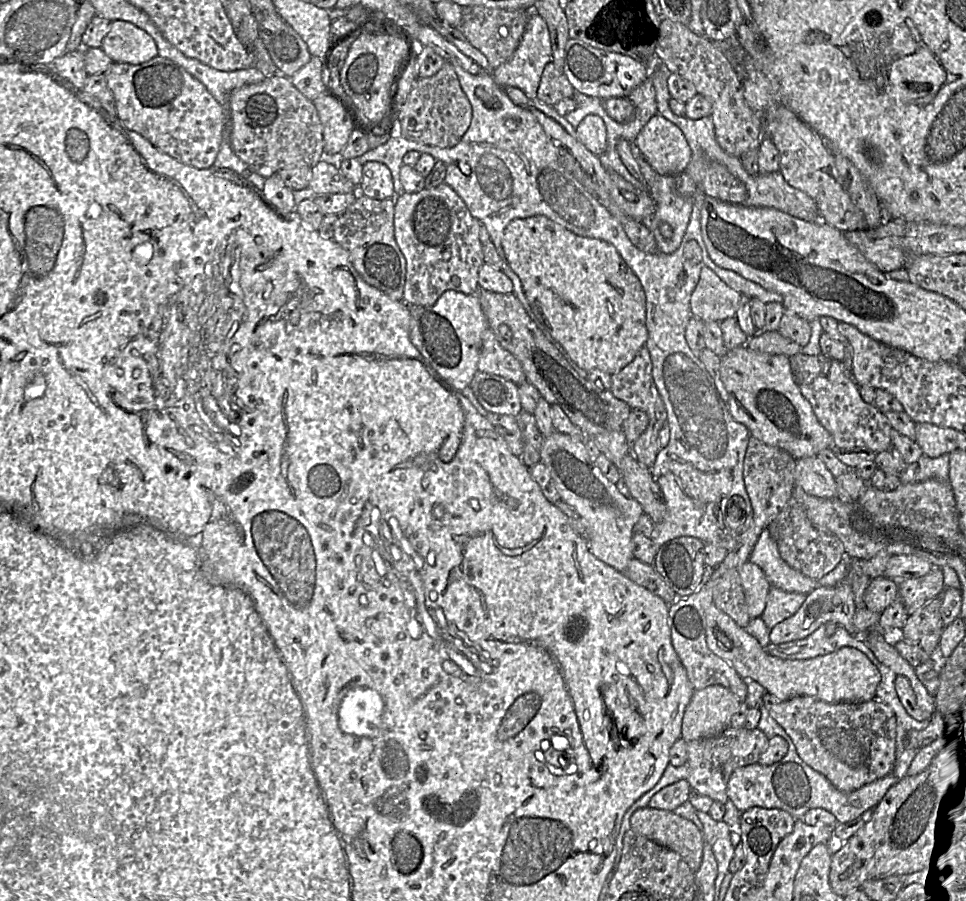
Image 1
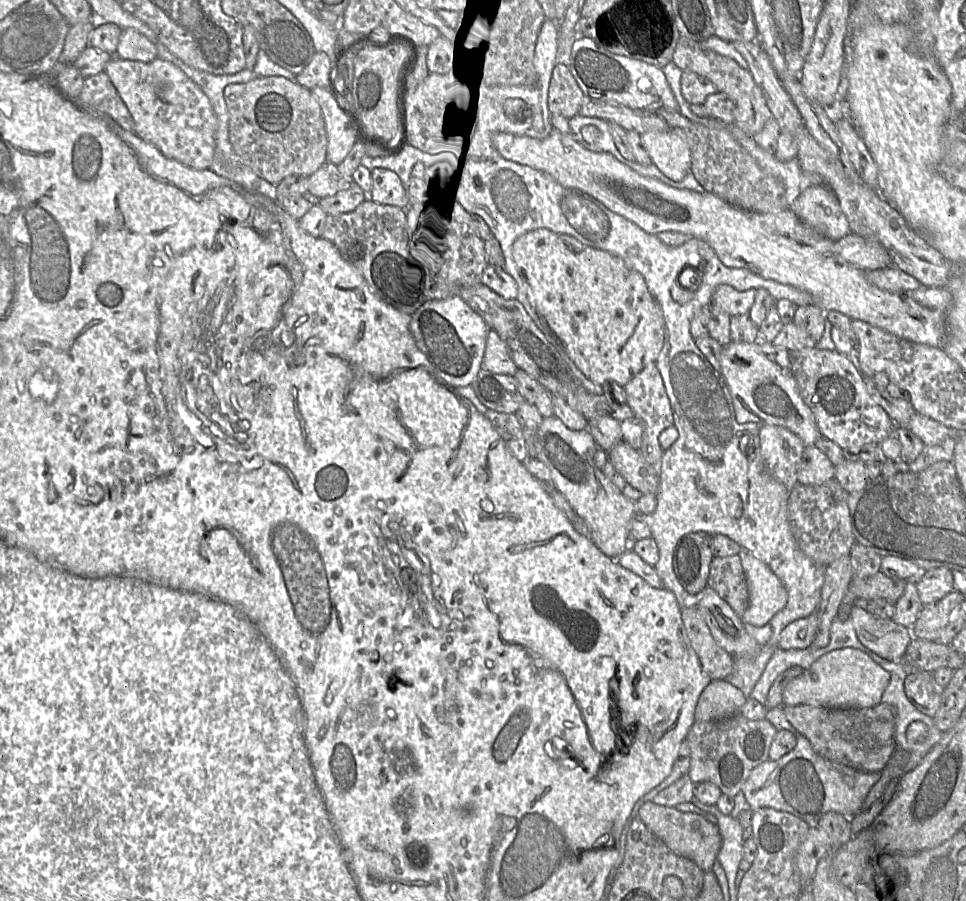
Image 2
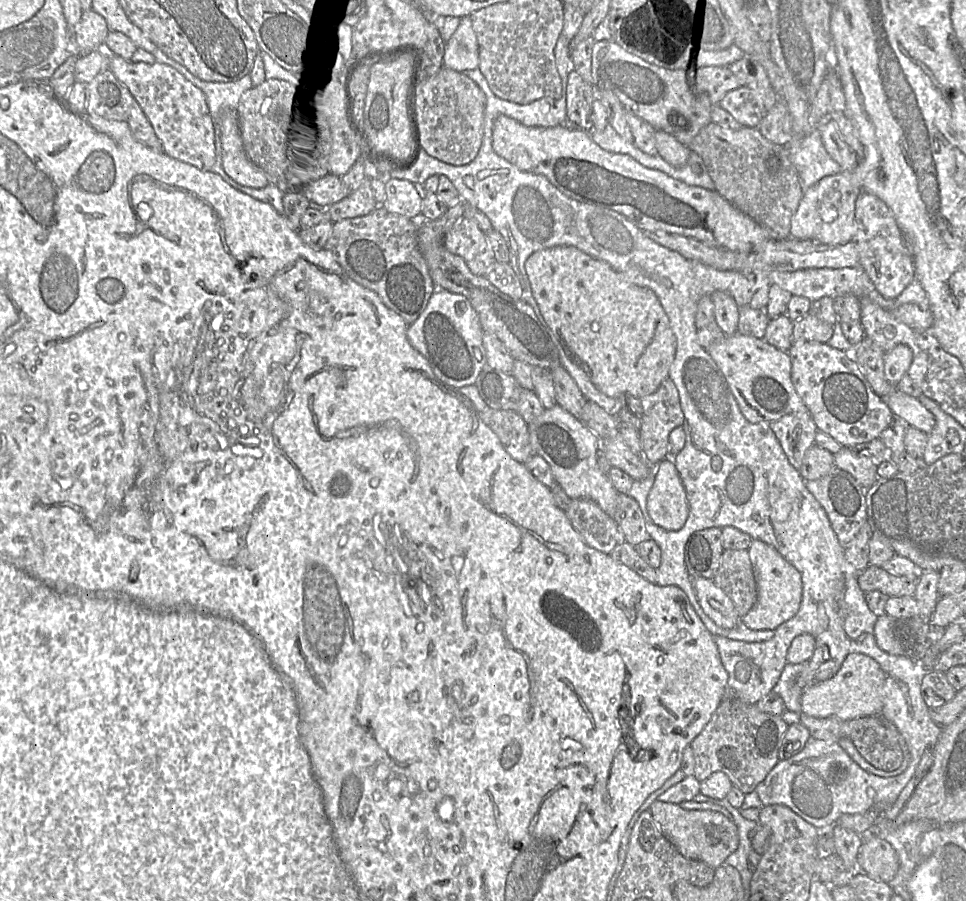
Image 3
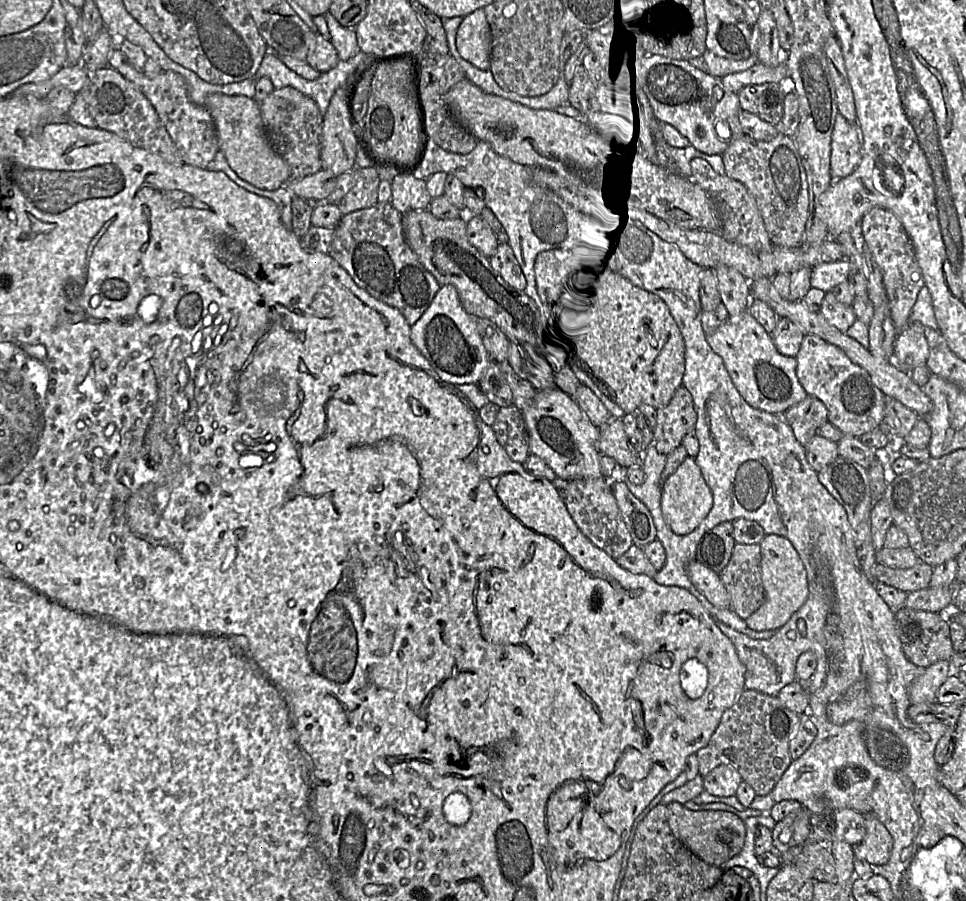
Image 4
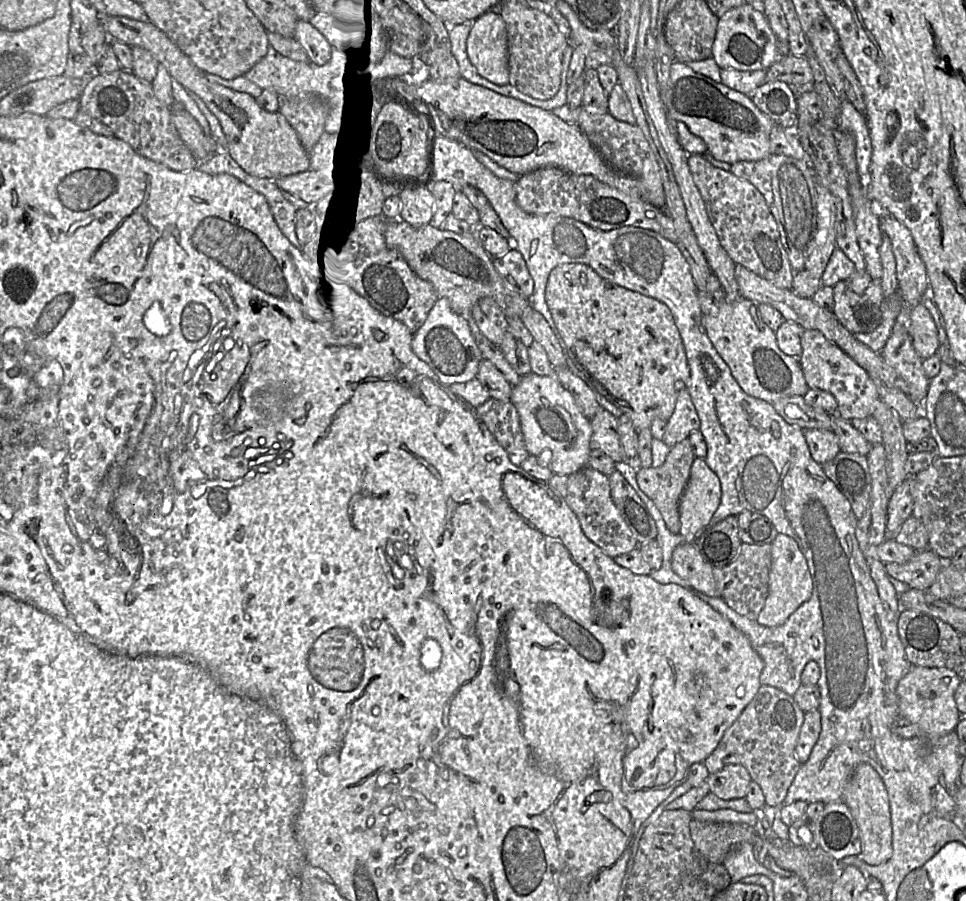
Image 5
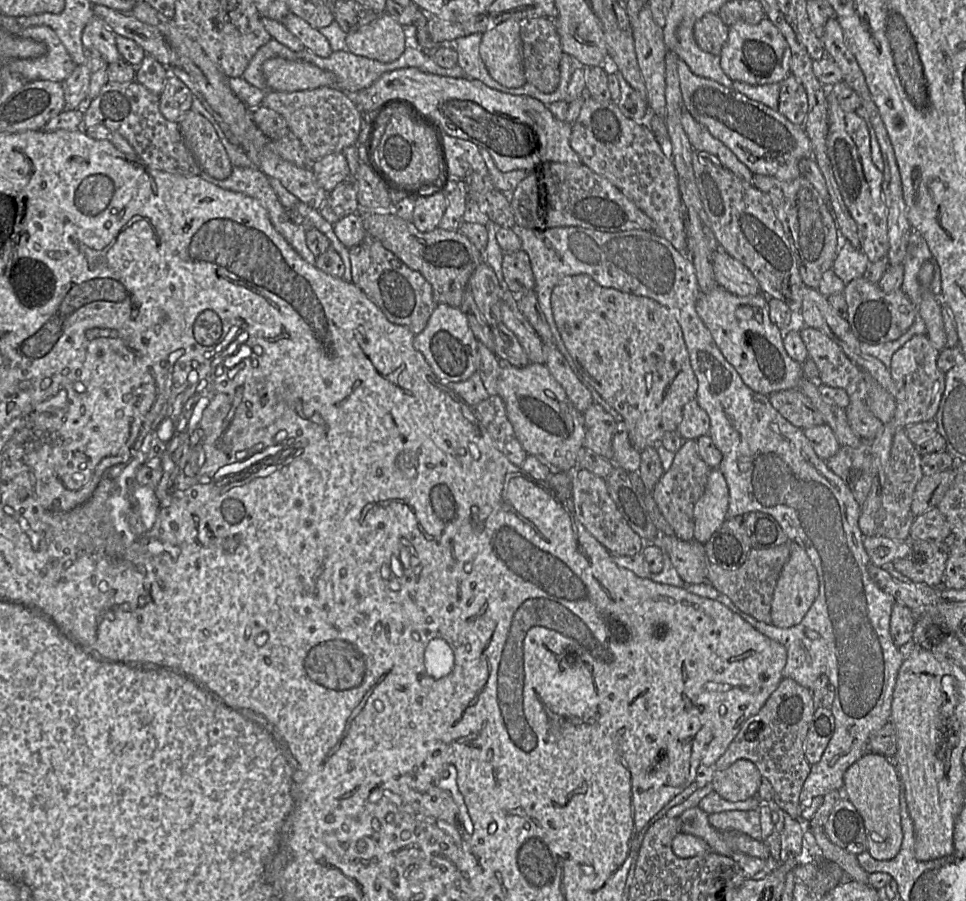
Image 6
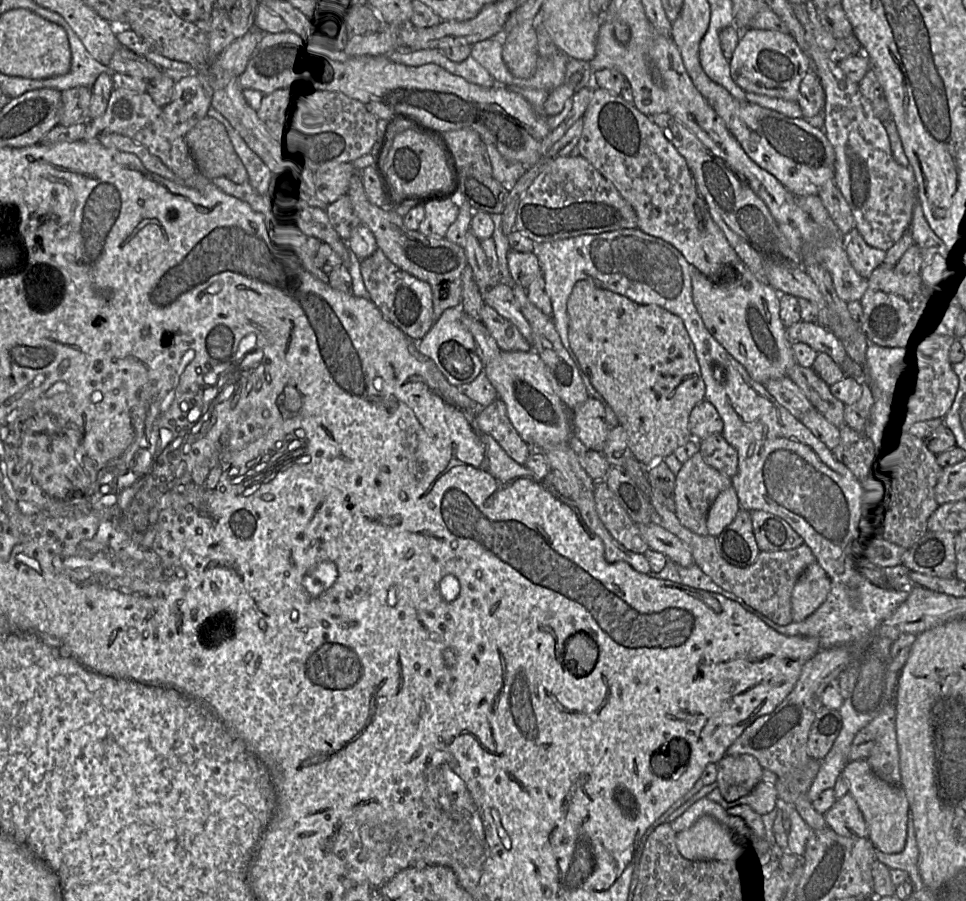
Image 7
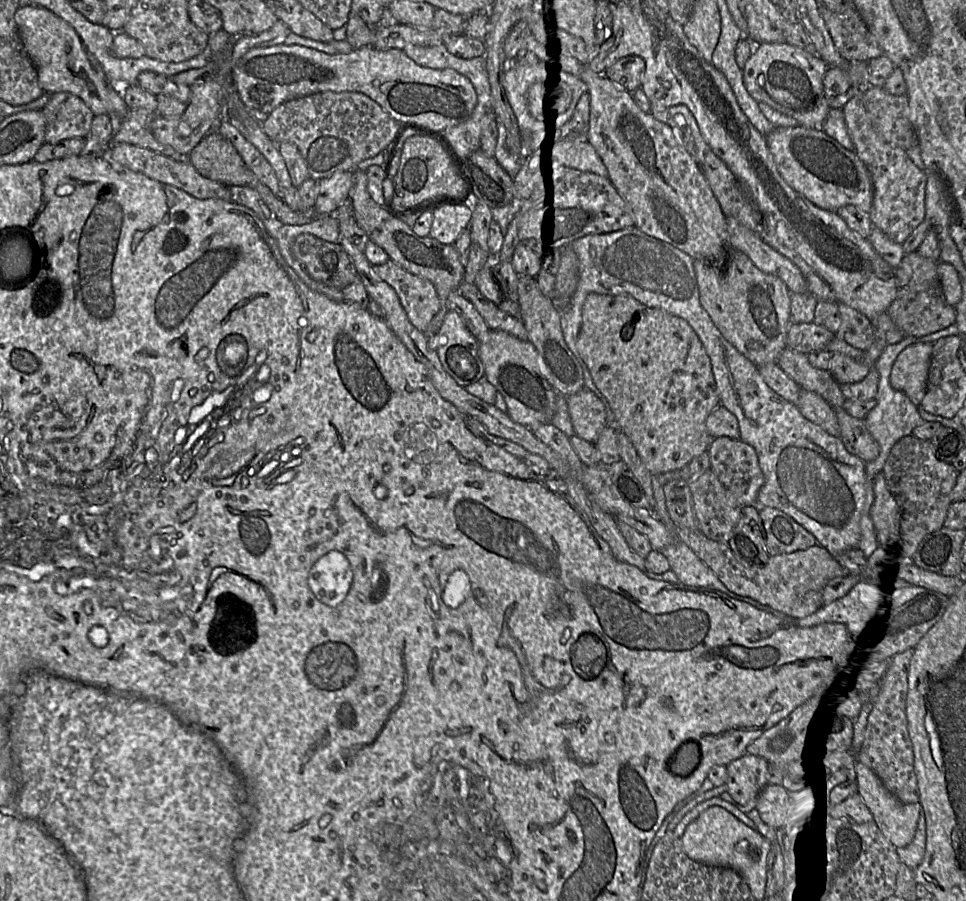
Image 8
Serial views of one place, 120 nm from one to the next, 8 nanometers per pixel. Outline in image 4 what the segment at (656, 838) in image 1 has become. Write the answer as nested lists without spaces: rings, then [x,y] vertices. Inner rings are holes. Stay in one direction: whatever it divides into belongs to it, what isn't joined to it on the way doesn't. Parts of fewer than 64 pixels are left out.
[[[677,802],[668,804],[666,808],[668,824],[674,836],[704,863],[721,867],[742,851],[746,830],[744,822],[736,814],[709,810],[693,812]]]

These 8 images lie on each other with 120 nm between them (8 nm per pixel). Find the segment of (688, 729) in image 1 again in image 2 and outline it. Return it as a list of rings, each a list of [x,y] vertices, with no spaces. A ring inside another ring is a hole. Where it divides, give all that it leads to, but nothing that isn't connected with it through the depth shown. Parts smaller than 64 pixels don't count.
[[[712,680],[702,691],[696,708],[695,721],[720,720],[740,713],[747,698],[726,680]]]

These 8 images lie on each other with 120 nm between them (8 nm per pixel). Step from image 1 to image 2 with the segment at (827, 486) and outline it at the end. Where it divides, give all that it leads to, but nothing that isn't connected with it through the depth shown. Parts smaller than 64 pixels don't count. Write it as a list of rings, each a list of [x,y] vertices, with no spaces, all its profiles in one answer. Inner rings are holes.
[[[815,445],[803,450],[798,470],[798,483],[802,485],[821,485],[835,478],[834,465]]]

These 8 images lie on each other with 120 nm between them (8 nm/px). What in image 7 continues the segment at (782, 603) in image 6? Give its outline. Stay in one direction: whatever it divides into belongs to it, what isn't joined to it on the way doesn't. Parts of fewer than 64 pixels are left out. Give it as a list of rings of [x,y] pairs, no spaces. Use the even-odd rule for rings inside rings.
[[[818,564],[809,565],[795,584],[792,596],[792,620],[801,622],[813,614],[826,600],[831,580]]]

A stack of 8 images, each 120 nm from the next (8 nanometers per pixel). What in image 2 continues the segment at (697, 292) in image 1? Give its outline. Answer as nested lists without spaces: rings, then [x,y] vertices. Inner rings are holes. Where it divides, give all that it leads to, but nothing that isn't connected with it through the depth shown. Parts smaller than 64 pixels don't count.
[[[719,285],[707,306],[710,314],[726,313],[736,316],[748,314],[755,300],[756,290],[740,292],[729,285]]]

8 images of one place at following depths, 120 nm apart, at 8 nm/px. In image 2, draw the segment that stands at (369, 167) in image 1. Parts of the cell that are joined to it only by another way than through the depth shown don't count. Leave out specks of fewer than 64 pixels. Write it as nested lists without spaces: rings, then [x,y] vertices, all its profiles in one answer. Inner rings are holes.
[[[376,168],[370,171],[372,188],[368,198],[371,201],[402,209],[409,207],[407,190],[395,172],[383,168]]]

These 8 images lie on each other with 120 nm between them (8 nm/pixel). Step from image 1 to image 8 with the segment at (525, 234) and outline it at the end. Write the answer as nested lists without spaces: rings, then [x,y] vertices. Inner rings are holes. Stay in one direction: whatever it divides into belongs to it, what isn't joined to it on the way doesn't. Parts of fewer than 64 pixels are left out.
[[[590,293],[587,295],[582,307],[582,325],[576,347],[589,369],[594,384],[608,401],[615,426],[629,438],[641,462],[651,475],[677,471],[688,465],[694,458],[707,453],[712,436],[707,431],[706,419],[715,408],[720,406],[720,400],[710,358],[699,337],[686,320],[662,309],[648,307],[629,294],[607,295]]]

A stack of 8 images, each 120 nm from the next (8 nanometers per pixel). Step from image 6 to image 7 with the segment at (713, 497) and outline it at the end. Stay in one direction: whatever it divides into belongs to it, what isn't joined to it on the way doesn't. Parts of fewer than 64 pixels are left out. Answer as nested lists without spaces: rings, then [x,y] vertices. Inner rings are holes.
[[[733,487],[723,490],[708,511],[708,535],[717,537],[734,520],[739,510],[739,500]]]

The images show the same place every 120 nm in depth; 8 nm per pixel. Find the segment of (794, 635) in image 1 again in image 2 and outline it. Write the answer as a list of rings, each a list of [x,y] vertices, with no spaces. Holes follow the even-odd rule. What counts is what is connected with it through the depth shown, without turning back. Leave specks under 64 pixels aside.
[[[858,606],[851,608],[849,618],[864,646],[889,661],[905,661],[907,647],[914,638],[910,628],[891,618],[876,617]],[[817,612],[791,622],[782,630],[778,647],[783,650],[808,648],[816,637],[818,626]]]

